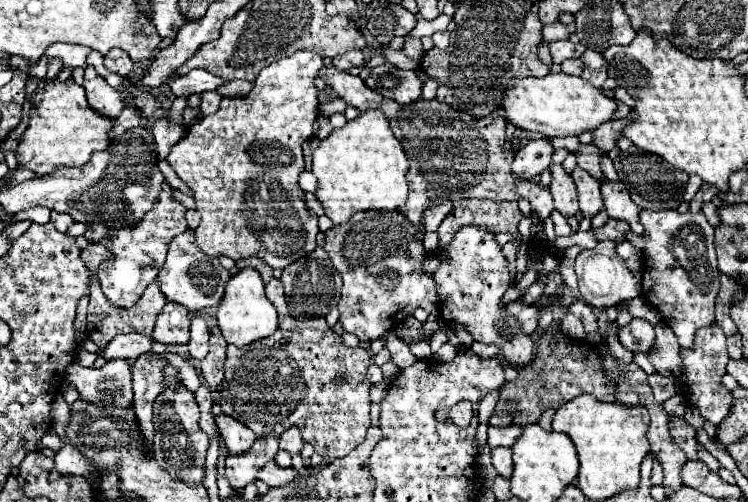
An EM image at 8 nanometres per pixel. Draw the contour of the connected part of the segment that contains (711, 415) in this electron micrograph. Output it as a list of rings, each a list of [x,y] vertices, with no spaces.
[[[710,324],[706,328],[700,328],[694,334],[694,346],[692,348],[680,348],[682,368],[680,368],[680,380],[688,392],[687,400],[690,406],[698,408],[704,420],[720,426],[720,422],[730,414],[732,410],[732,394],[724,388],[722,376],[726,374],[726,364],[730,360],[726,350],[726,336],[718,328],[718,324]]]

